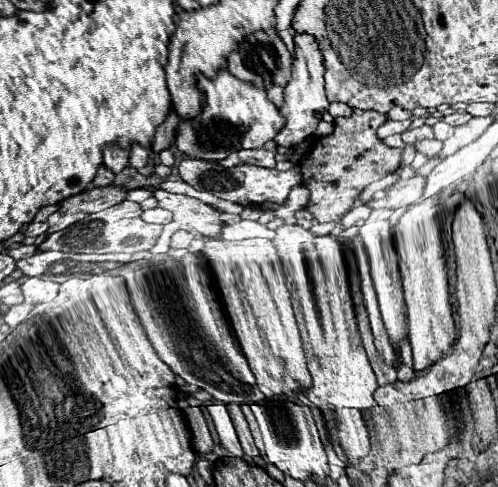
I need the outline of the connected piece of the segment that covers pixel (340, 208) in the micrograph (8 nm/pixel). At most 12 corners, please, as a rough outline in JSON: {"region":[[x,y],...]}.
{"region":[[388,115],[334,119],[298,167],[316,221],[336,223],[400,165],[376,129]]}

